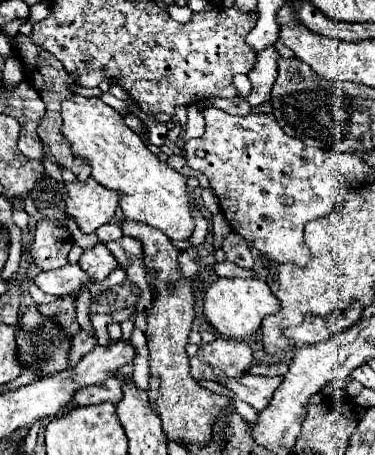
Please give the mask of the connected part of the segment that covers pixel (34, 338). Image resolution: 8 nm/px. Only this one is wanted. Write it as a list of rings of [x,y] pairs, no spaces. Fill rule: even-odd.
[[[26,310],[16,326],[16,358],[26,370],[38,370],[40,376],[52,376],[68,368],[72,338],[60,328],[58,318],[46,318],[40,310]]]

